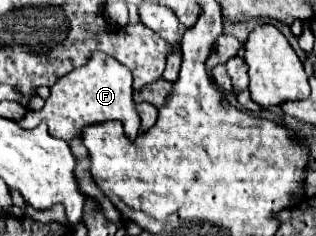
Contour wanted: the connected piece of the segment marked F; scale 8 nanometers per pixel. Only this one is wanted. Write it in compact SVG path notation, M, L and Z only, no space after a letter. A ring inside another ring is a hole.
M96 51L88 59L88 63L72 69L68 75L60 77L50 87L50 97L46 99L46 103L40 111L26 111L24 119L18 123L26 129L46 123L52 137L70 141L72 137L78 137L86 125L110 121L110 119L122 121L128 137L138 135L140 119L138 119L134 101L132 101L132 73L124 65L120 65L114 57L110 57L102 51Z

